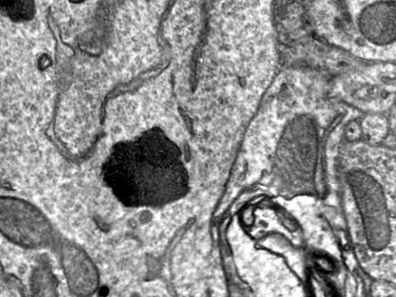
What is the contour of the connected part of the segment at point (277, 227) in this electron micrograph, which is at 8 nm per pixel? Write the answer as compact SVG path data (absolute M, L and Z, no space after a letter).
M256 206L248 213L251 219L247 221L247 233L251 238L260 240L271 233L278 233L289 239L293 245L301 246L297 243L299 241L297 224L279 209Z

